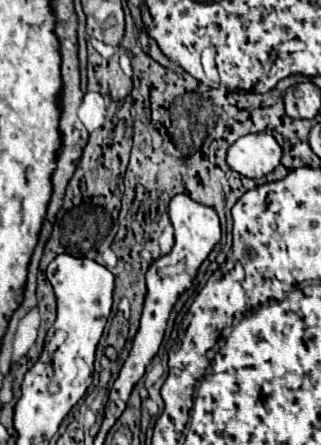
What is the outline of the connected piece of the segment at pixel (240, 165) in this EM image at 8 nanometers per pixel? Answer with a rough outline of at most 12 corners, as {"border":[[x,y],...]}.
{"border":[[270,133],[242,135],[228,165],[258,179],[280,165],[282,149]]}

